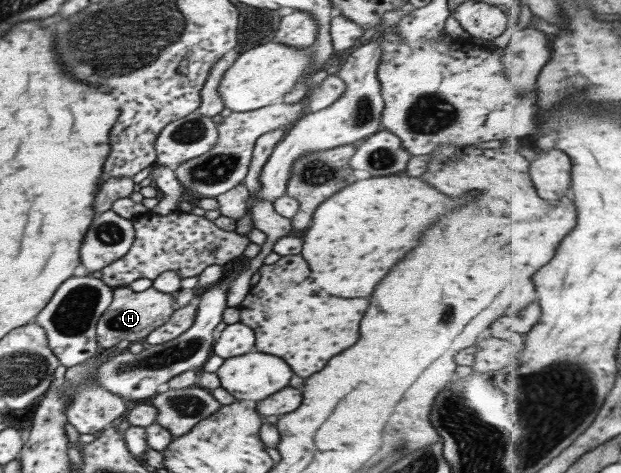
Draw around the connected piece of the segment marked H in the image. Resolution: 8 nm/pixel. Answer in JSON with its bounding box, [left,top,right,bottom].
[95,286,175,350]

